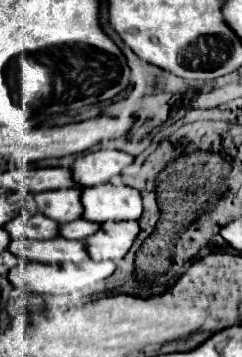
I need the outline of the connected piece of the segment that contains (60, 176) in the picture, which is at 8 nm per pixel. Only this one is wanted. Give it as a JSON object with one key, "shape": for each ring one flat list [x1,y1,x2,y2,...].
{"shape":[[62,167,38,169,38,193,52,189,68,189,68,187,78,187,72,181,70,169,62,169]]}

